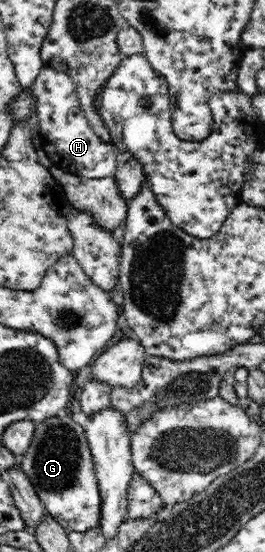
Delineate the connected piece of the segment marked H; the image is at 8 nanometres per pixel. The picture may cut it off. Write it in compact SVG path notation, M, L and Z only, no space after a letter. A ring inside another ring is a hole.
M45 66L28 91L34 96L38 118L39 140L51 156L52 166L68 171L69 174L85 178L107 178L115 174L117 148L95 134L89 126L76 93L73 79L65 72Z

